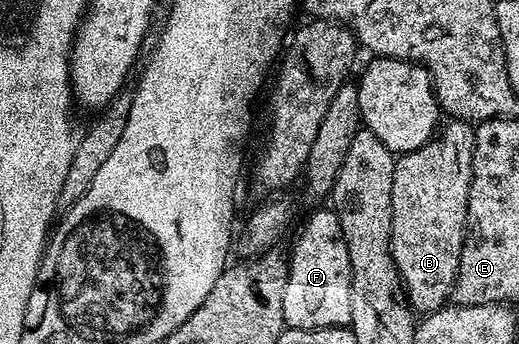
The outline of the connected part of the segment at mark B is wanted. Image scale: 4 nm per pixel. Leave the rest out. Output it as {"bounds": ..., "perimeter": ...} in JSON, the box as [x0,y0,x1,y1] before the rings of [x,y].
{"bounds":[392,120,476,315],"perimeter":[[[449,120],[443,128],[439,130],[437,136],[427,141],[422,147],[418,147],[409,153],[401,153],[396,157],[394,167],[394,187],[392,188],[392,258],[396,264],[396,270],[400,272],[400,283],[402,292],[407,304],[411,306],[417,314],[427,315],[443,309],[446,302],[452,295],[452,284],[456,282],[458,275],[458,263],[462,255],[464,246],[464,230],[468,227],[468,196],[470,195],[470,183],[472,182],[472,164],[474,163],[474,143],[476,142],[475,128],[469,122]]]}

